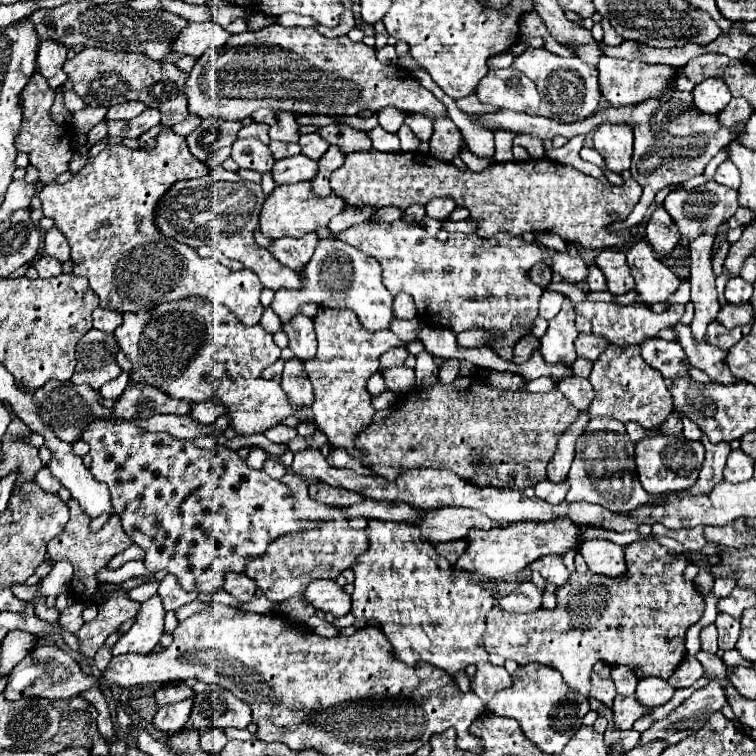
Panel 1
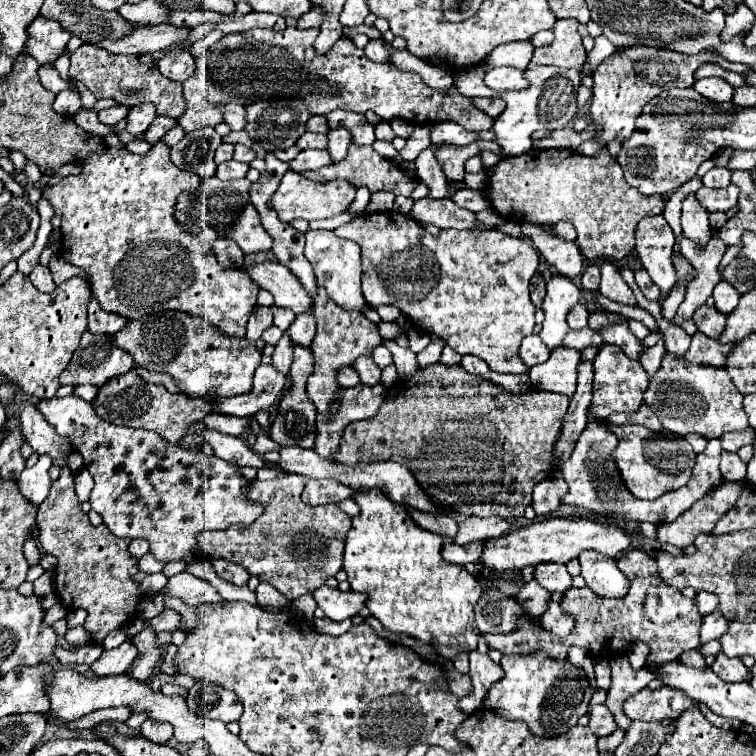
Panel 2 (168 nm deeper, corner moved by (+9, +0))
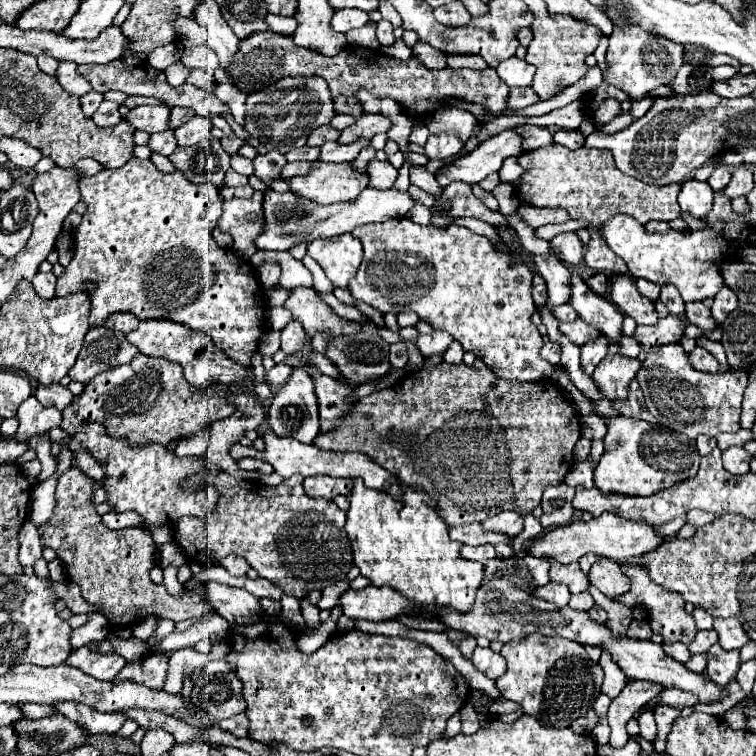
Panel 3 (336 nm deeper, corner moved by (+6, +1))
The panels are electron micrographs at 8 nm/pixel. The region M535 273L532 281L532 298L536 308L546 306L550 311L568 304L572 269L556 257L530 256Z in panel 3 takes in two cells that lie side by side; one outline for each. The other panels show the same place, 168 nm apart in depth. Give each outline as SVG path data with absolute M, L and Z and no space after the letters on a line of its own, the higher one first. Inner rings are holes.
M530 256L535 272L543 278L547 287L546 308L555 311L555 308L568 304L570 299L570 275L572 269L560 262L556 257L541 258Z
M534 273L532 281L532 298L536 308L546 306L547 303L547 287L543 278L538 273Z

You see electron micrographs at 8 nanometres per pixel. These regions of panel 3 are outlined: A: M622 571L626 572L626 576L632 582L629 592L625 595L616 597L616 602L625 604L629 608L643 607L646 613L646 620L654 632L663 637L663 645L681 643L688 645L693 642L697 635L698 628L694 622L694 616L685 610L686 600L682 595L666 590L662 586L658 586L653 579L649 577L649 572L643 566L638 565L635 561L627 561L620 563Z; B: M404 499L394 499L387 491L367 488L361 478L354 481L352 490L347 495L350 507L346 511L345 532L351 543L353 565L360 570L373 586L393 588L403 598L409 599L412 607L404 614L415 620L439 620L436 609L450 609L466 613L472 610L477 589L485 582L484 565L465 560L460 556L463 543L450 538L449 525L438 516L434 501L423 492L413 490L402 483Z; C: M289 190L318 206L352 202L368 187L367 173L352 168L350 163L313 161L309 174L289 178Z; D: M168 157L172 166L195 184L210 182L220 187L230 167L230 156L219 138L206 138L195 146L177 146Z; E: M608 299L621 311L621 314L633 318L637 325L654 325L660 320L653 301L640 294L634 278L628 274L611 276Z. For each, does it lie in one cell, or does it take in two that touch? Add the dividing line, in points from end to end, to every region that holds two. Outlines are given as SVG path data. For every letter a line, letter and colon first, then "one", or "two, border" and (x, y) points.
A: one
B: one
C: one
D: one
E: one

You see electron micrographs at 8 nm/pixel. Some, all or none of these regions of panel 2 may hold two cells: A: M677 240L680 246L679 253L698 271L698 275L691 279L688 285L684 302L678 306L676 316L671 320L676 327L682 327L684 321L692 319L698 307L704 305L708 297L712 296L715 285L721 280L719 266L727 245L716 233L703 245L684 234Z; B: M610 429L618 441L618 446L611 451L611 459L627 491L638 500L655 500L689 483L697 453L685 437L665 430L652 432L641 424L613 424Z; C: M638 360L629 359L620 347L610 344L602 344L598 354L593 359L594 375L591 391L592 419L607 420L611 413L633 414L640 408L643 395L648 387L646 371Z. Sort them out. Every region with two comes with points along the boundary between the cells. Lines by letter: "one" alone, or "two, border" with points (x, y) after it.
A: one
B: one
C: one

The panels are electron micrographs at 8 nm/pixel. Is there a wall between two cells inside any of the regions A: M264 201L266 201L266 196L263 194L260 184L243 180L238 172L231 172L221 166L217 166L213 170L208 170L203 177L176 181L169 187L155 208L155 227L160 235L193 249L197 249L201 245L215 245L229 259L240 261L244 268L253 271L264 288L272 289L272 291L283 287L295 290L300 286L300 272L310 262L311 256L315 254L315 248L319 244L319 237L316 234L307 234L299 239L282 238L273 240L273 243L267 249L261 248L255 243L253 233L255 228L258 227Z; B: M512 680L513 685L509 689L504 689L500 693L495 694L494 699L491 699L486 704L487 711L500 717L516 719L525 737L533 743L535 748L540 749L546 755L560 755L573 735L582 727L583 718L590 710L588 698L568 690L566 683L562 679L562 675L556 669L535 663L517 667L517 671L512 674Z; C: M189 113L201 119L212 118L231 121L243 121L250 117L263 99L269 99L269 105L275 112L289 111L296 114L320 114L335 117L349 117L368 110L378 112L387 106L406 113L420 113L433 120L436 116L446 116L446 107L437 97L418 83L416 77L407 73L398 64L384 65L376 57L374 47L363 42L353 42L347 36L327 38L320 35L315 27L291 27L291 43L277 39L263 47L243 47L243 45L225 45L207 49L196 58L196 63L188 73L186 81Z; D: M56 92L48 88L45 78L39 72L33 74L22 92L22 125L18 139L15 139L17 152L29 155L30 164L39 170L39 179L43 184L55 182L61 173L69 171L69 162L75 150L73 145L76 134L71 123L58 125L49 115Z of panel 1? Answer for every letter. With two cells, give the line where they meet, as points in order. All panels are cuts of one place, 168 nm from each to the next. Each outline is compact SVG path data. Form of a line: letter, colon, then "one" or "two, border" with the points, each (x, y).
A: two, border (268, 248), (282, 264), (299, 274)
B: one
C: one
D: one

